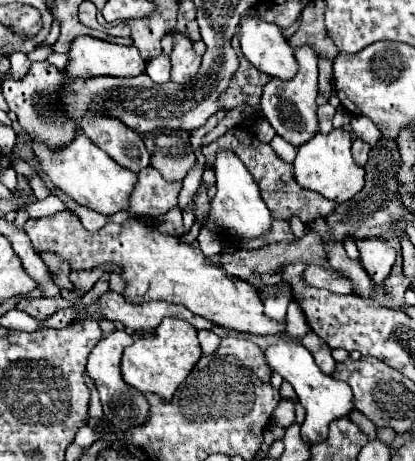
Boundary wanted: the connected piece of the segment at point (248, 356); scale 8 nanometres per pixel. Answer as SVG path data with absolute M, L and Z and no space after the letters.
M225 336L217 348L219 356L235 356L243 366L251 368L261 382L269 382L271 370L267 368L261 348L243 336Z

